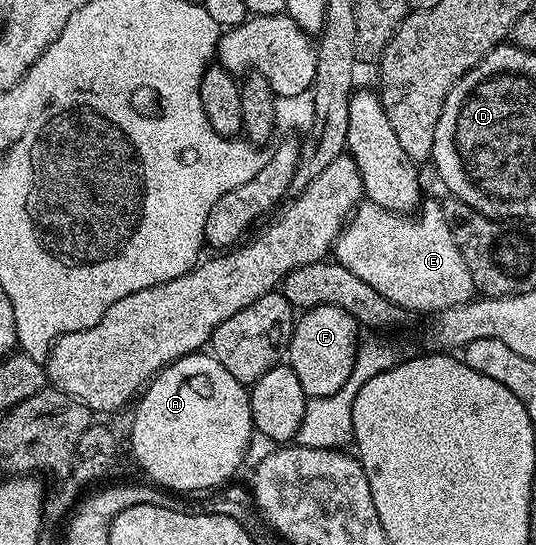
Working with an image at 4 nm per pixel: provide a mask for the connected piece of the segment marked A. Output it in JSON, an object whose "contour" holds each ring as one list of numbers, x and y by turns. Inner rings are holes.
{"contour":[[211,353,184,355,182,359,176,359,174,363,167,364,162,371,157,372,149,380,147,386,140,392,135,403,136,407,137,412,133,415,133,455,137,458,138,465,150,475,151,478,149,479,154,484,160,485,173,493,205,493,210,489,217,489,228,484,234,478,232,475,236,473,237,466,245,459,245,450,249,447,249,438,254,438,255,435,251,405,249,404,249,391,246,384,235,381,235,377,231,377,231,373,227,373,227,369,223,369,223,365,219,365,219,361]]}

